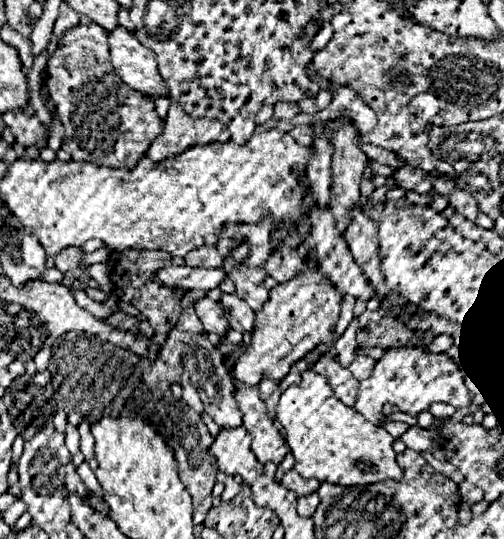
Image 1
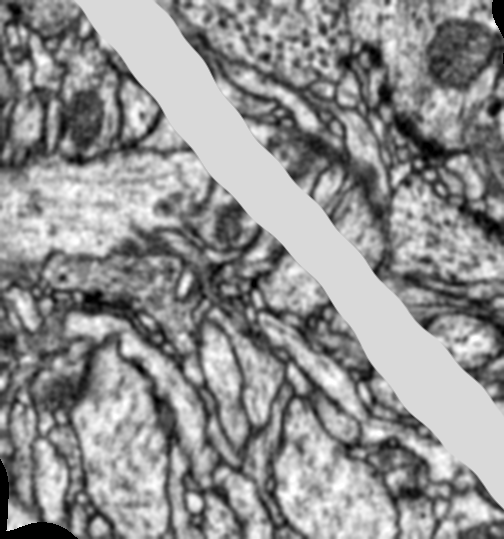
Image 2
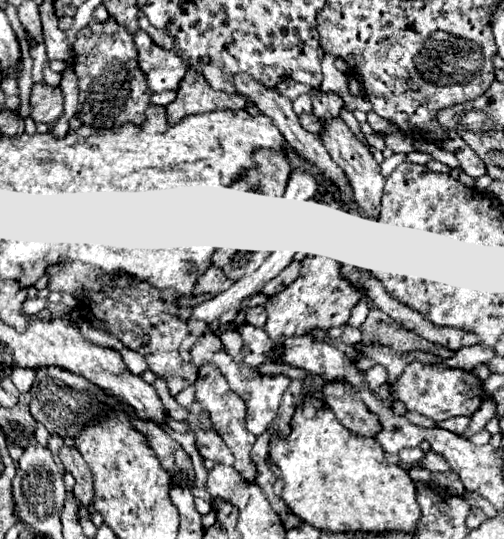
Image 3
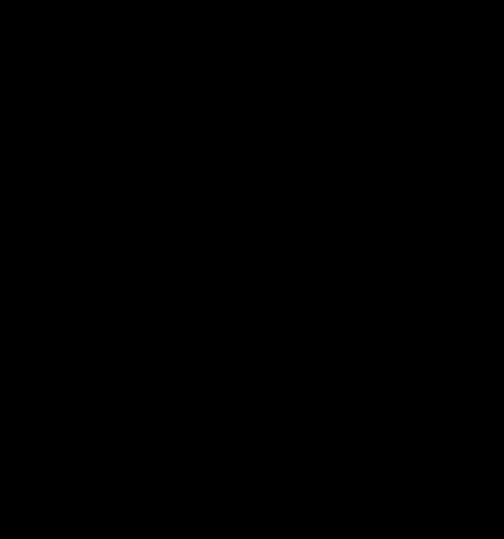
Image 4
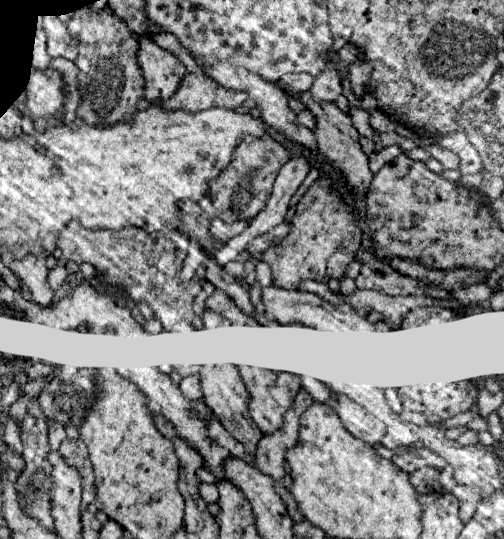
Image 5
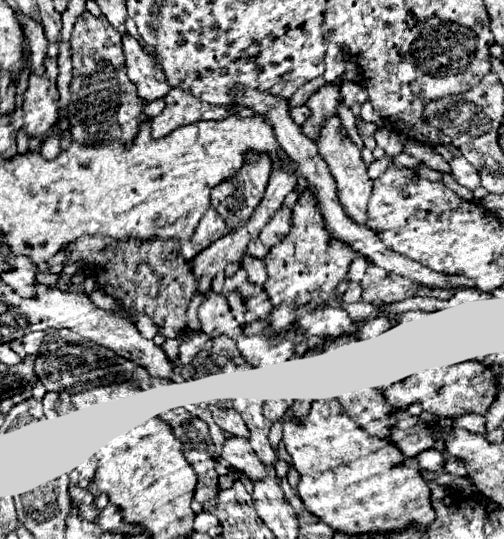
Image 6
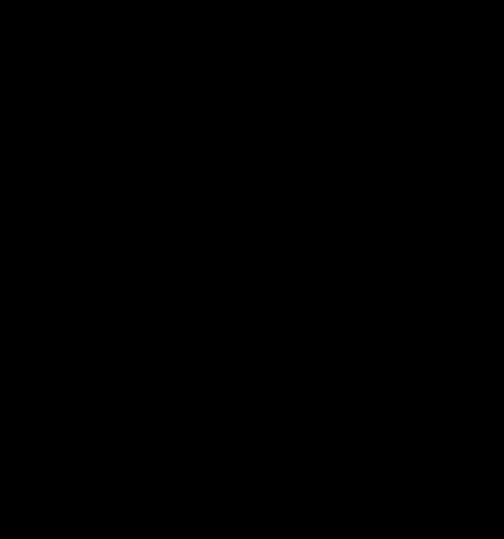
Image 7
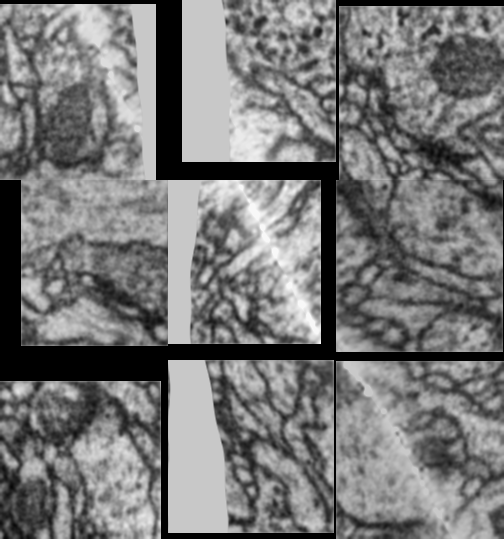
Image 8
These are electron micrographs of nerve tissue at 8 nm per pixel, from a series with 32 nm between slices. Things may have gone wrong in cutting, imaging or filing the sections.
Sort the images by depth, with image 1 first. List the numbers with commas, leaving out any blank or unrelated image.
1, 6, 3, 8, 5, 2

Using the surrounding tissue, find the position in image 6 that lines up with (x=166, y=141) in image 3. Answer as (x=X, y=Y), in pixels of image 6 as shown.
(x=153, y=152)

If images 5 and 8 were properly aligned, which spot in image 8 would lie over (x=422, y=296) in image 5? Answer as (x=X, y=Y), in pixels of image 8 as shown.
(x=456, y=303)

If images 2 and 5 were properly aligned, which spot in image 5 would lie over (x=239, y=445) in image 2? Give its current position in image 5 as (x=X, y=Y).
(x=250, y=445)

